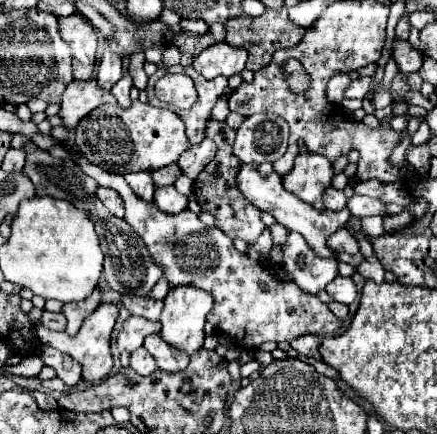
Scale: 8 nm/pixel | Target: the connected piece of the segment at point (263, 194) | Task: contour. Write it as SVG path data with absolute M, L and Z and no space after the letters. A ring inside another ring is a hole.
M247 163L247 165L241 165L239 173L237 173L237 185L241 189L241 193L259 209L263 211L269 211L281 225L285 225L289 231L297 231L305 237L307 245L319 255L319 257L331 257L331 259L337 259L337 251L333 251L329 245L327 245L327 239L329 235L333 235L337 229L341 229L345 225L345 221L351 217L349 215L349 209L341 209L341 211L317 211L313 205L307 205L303 201L299 201L299 197L295 197L293 193L287 193L287 189L283 189L281 185L281 177L277 173L269 173L269 167L271 163L261 163L261 165L255 165L255 163Z

